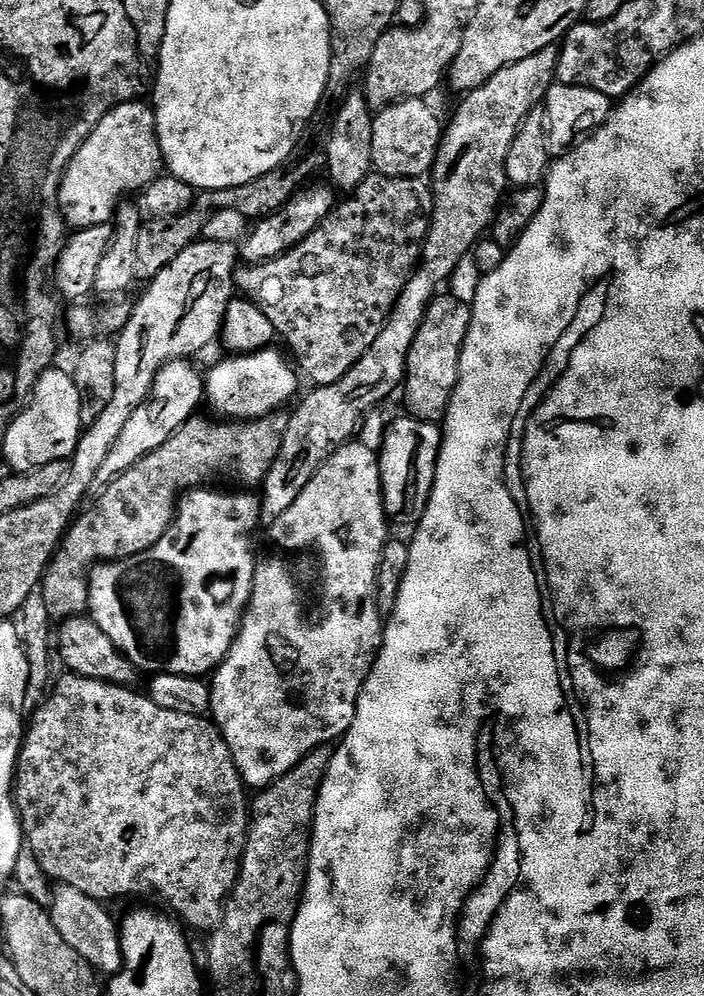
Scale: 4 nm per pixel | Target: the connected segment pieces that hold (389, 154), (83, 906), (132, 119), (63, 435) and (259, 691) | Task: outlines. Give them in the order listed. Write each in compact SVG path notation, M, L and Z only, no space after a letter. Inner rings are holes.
M423 99L402 100L375 113L372 122L372 167L381 176L420 178L431 169L442 135Z
M56 884L51 889L50 913L54 926L58 928L58 933L62 934L62 939L70 949L77 952L97 973L111 978L116 975L124 966L124 955L120 946L120 930L117 921L112 921L112 916L107 912L105 905L99 900L92 900L80 890L74 890L72 886Z
M144 102L120 104L110 110L69 162L58 189L58 208L59 211L60 208L64 211L64 220L70 229L79 230L109 223L115 217L122 201L131 197L128 196L131 192L143 192L161 175L164 155L160 153L160 143L156 137L156 114L147 103L140 103Z
M49 370L41 374L39 382L32 389L31 397L27 404L12 417L12 425L6 430L6 438L2 442L4 460L9 464L13 473L29 472L38 466L46 466L50 462L59 460L67 461L72 451L78 446L82 425L80 423L80 395L76 384L72 381L67 371L56 372Z
M358 442L343 444L314 474L314 478L298 494L298 502L282 514L267 529L268 536L272 539L272 549L268 557L261 559L256 566L254 582L252 583L252 597L244 613L244 619L240 622L240 632L232 643L232 649L228 651L228 657L223 660L210 680L212 689L211 719L220 730L220 736L230 754L234 758L234 766L238 774L244 779L249 789L263 790L271 786L275 780L282 778L306 754L310 754L316 748L332 746L344 737L354 722L354 714L358 706L360 691L368 675L376 664L376 657L380 655L380 645L384 642L385 621L380 621L380 608L376 605L376 575L380 572L380 559L384 556L384 547L388 544L388 528L390 521L384 515L384 487L380 485L380 462L378 453Z

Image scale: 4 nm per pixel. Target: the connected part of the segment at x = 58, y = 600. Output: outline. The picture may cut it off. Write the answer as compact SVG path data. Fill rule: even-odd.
M284 410L257 420L231 422L221 422L216 418L207 420L203 414L191 416L170 439L158 446L158 450L146 454L146 458L130 466L130 470L103 485L101 492L104 493L73 519L60 541L56 555L48 563L44 579L40 581L38 591L45 599L46 610L49 611L51 619L63 622L73 617L83 617L88 612L88 578L92 569L101 562L128 560L153 548L176 519L178 501L183 493L201 487L205 482L212 482L208 480L214 479L215 476L224 476L227 472L236 472L237 478L244 483L241 485L259 485L268 472L268 467L278 458L278 450L282 450L282 438L288 429L288 417L289 413Z

